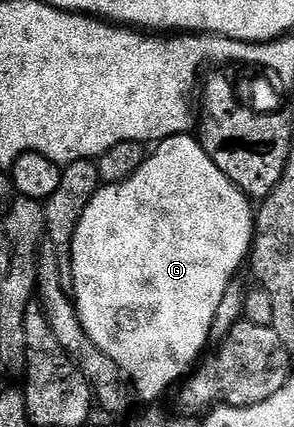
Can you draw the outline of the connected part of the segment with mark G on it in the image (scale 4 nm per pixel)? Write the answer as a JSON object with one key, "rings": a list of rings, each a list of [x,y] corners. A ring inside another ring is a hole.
{"rings":[[[186,133],[163,139],[156,144],[154,151],[157,152],[154,155],[152,152],[146,158],[139,173],[135,173],[135,177],[122,183],[111,183],[99,188],[95,197],[87,205],[79,221],[79,229],[75,229],[75,237],[71,244],[73,250],[71,294],[77,304],[79,317],[83,321],[83,329],[87,329],[87,337],[91,337],[91,341],[95,341],[95,345],[99,345],[99,349],[103,349],[103,353],[107,353],[107,357],[111,357],[111,361],[119,365],[119,369],[131,384],[136,398],[138,395],[145,403],[153,403],[156,399],[163,398],[168,393],[169,387],[176,388],[194,370],[198,360],[206,354],[211,343],[212,323],[219,310],[219,303],[227,292],[229,283],[238,274],[236,271],[244,263],[246,266],[253,250],[255,234],[255,207],[249,196],[244,195],[228,177],[221,174],[219,165],[211,161],[211,157],[201,148],[200,142],[192,134]]]}

